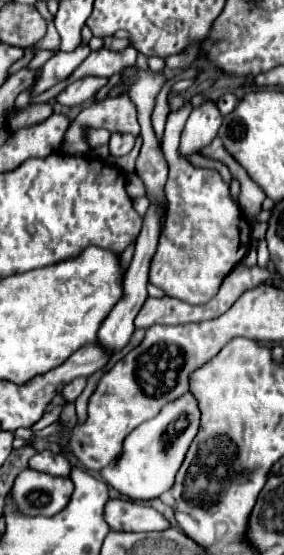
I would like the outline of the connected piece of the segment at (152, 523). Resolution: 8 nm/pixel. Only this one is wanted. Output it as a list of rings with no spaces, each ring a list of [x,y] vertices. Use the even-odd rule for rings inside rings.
[[[108,499],[104,521],[112,531],[162,531],[170,527],[156,509],[124,499]]]

